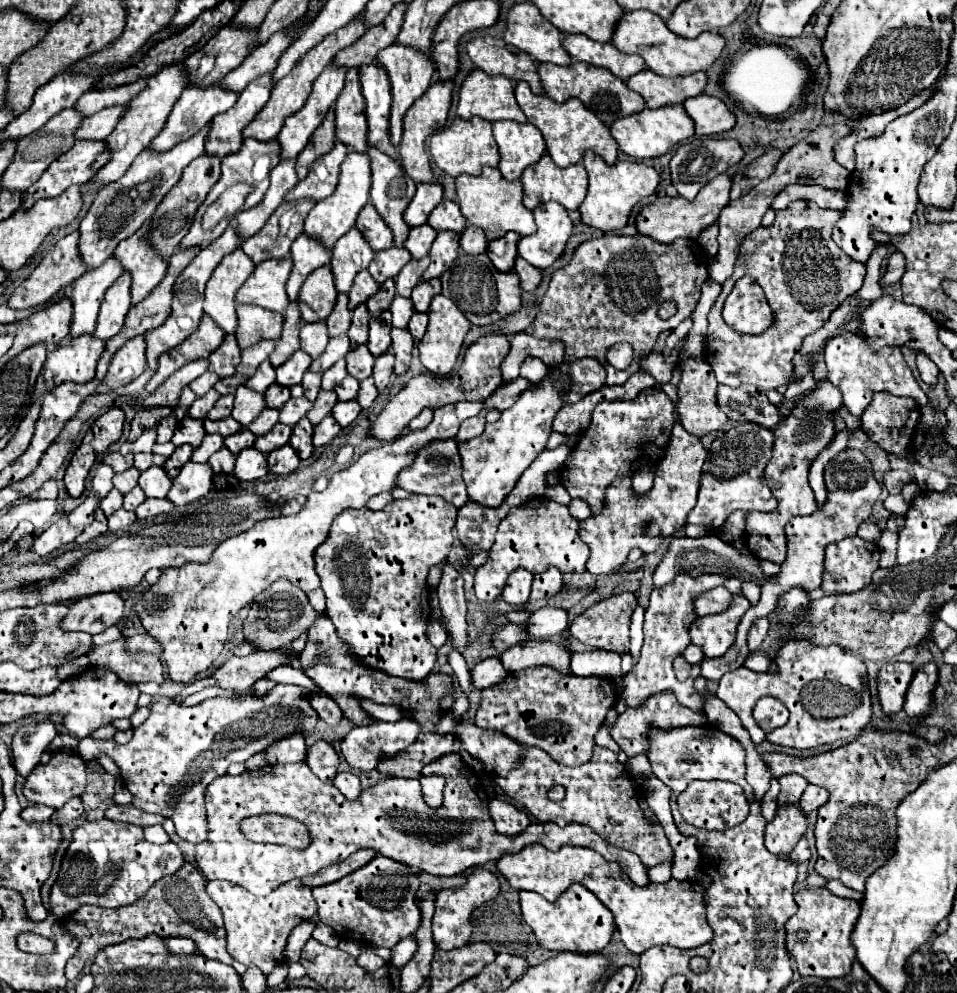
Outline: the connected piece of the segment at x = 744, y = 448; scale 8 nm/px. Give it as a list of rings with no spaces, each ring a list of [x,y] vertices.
[[[736,423],[720,437],[714,439],[708,449],[708,457],[702,469],[702,481],[698,491],[698,503],[688,515],[688,523],[696,523],[708,529],[708,533],[718,533],[724,527],[730,513],[736,509],[746,511],[774,511],[776,499],[764,481],[764,467],[772,459],[774,431],[764,429],[756,423]]]

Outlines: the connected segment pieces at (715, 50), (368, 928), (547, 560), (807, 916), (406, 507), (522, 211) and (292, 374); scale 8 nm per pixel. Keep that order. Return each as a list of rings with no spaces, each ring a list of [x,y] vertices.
[[[636,11],[636,13],[624,13],[620,17],[620,25],[616,25],[616,33],[612,35],[612,45],[616,45],[624,53],[636,53],[646,61],[646,67],[662,77],[678,77],[678,75],[690,75],[694,71],[706,71],[714,59],[724,49],[724,37],[720,33],[702,33],[700,37],[686,39],[676,33],[672,33],[662,17],[656,17],[648,11]]]
[[[376,855],[368,865],[356,869],[356,873],[350,873],[348,877],[342,877],[340,881],[312,887],[314,899],[318,903],[318,917],[324,925],[330,925],[340,939],[356,939],[356,941],[374,941],[378,947],[392,949],[400,939],[416,933],[420,927],[420,907],[418,907],[418,873],[414,869],[408,869],[404,863],[396,863],[392,859],[386,859],[382,855]]]
[[[536,497],[530,503],[512,509],[500,523],[496,543],[490,551],[490,561],[476,569],[474,591],[480,603],[488,603],[500,597],[508,575],[524,567],[530,573],[544,573],[548,567],[556,567],[562,575],[584,573],[590,557],[588,545],[580,541],[580,521],[568,513],[568,507],[554,503],[548,497]]]
[[[802,889],[794,893],[798,911],[786,923],[786,949],[796,959],[798,973],[808,977],[844,977],[856,959],[856,951],[850,945],[850,933],[860,915],[860,903],[844,897],[836,897],[826,889],[812,891]]]
[[[424,495],[392,501],[382,511],[372,511],[368,507],[344,509],[344,513],[334,519],[326,541],[316,549],[314,563],[326,593],[326,615],[336,625],[342,641],[350,645],[352,653],[356,653],[364,665],[416,681],[424,679],[434,669],[438,649],[426,635],[430,619],[426,577],[430,567],[444,563],[448,557],[456,511],[458,509],[448,505],[444,499]]]
[[[486,167],[482,169],[482,175],[458,175],[456,177],[456,193],[458,193],[458,205],[464,213],[466,221],[472,225],[478,225],[484,229],[488,241],[496,237],[504,237],[508,231],[514,231],[518,235],[532,235],[536,233],[536,223],[532,217],[532,211],[522,205],[522,181],[506,181],[498,169]]]
[[[298,349],[284,365],[280,365],[276,369],[276,383],[284,385],[284,387],[298,385],[302,381],[304,373],[308,371],[310,363],[312,363],[312,357],[308,353],[304,353],[304,351]]]

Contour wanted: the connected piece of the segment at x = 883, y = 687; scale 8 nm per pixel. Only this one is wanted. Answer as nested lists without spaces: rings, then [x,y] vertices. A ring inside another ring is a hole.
[[[888,663],[878,677],[878,697],[886,715],[894,715],[902,709],[904,693],[912,681],[914,667],[910,663]]]

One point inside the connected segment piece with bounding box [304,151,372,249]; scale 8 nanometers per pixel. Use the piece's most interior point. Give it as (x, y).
(332, 217)

